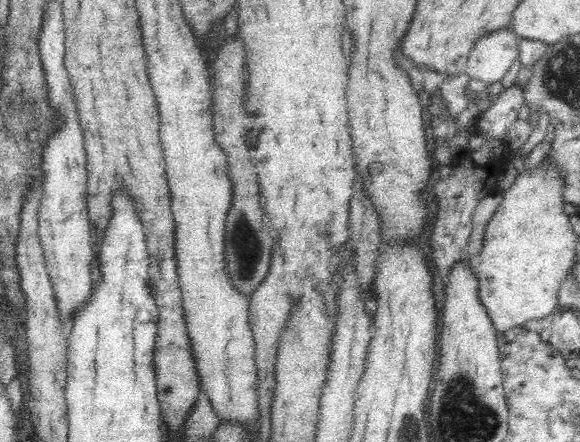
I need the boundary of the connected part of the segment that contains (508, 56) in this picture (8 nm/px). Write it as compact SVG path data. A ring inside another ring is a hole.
M511 26L481 35L471 47L466 73L488 85L502 80L518 58L519 41Z

